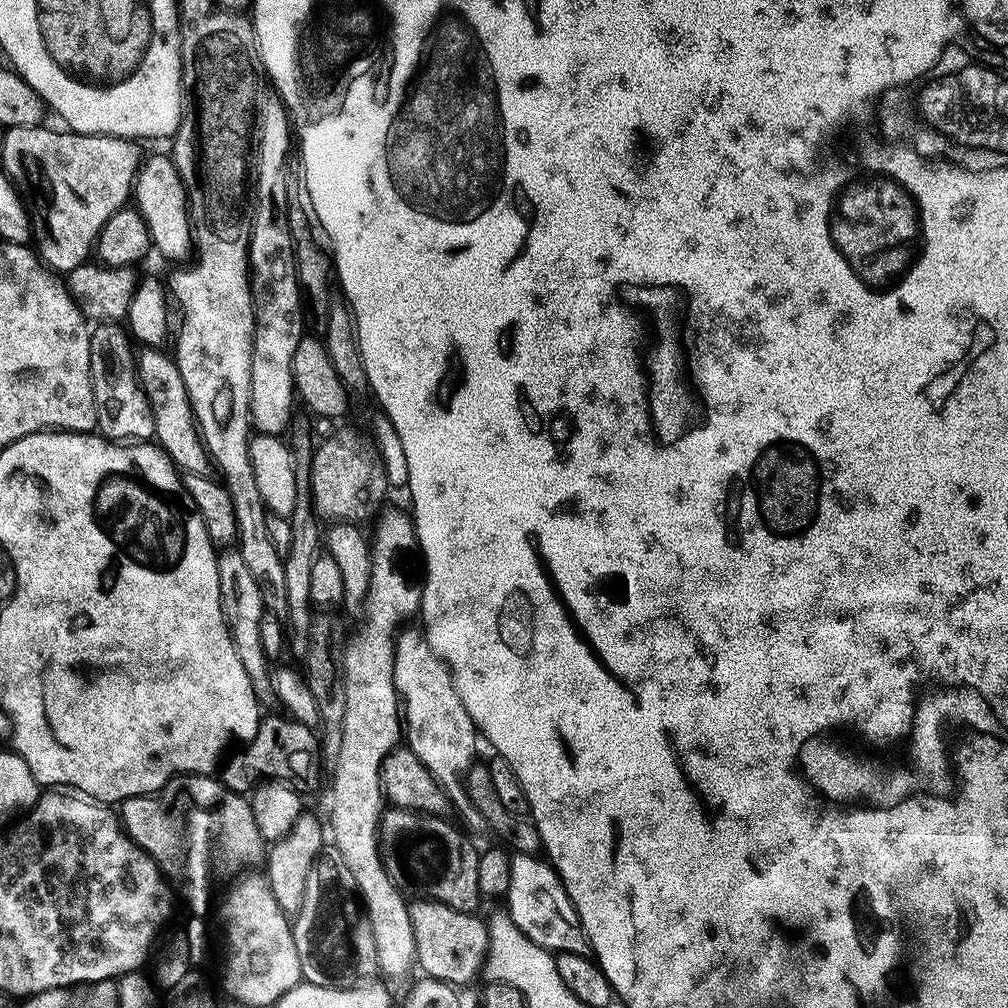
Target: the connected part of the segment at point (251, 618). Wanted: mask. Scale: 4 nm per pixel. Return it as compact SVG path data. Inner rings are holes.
M224 550L219 553L219 581L222 587L222 602L224 617L232 632L232 639L239 650L246 672L255 688L255 694L263 703L275 701L275 681L266 672L270 662L264 653L263 640L261 638L261 624L267 617L264 594L260 584L248 564L248 560L237 550Z

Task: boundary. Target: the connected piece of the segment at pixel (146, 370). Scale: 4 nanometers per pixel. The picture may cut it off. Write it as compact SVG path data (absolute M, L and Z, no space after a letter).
M145 347L140 351L136 358L137 375L140 377L145 396L151 402L152 413L155 416L157 443L181 471L207 475L212 468L211 457L199 433L180 368L175 359L169 353L166 355L161 349Z

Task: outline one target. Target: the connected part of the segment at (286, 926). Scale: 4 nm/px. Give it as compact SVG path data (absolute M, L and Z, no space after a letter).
M252 872L235 884L220 912L226 922L222 932L228 946L224 962L228 988L244 1004L250 1003L252 996L260 996L262 1003L272 1006L281 996L305 983L293 925L289 915L278 906L265 875Z

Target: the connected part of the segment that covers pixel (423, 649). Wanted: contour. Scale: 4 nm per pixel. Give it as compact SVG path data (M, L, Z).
M406 632L399 637L396 646L396 689L402 701L403 715L406 717L407 747L411 748L413 754L424 763L449 797L456 798L460 795L463 797L466 792L464 785L466 777L477 763L478 729L476 723L470 718L470 714L458 694L448 665L436 655L432 645L421 633L419 636L416 632Z

